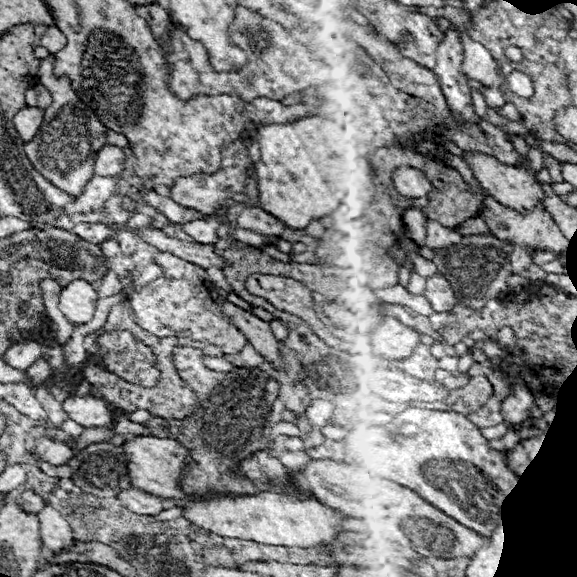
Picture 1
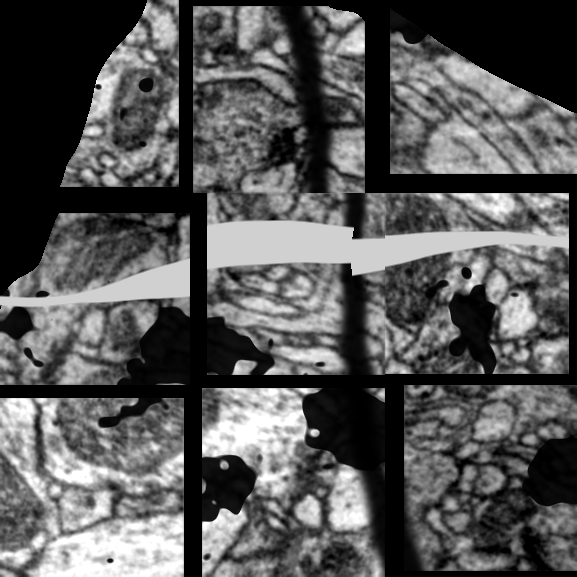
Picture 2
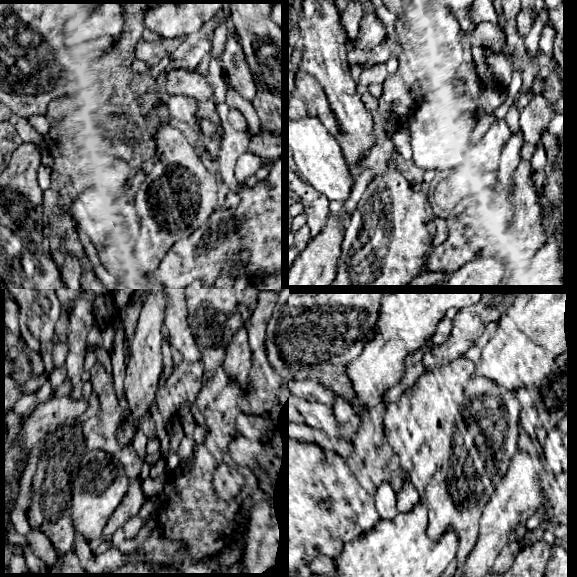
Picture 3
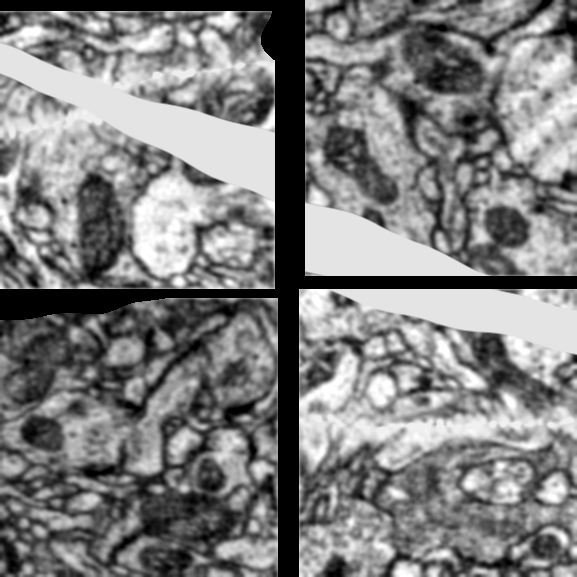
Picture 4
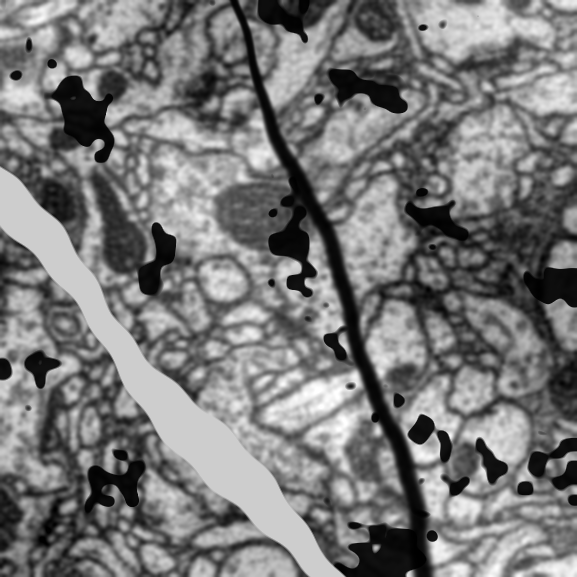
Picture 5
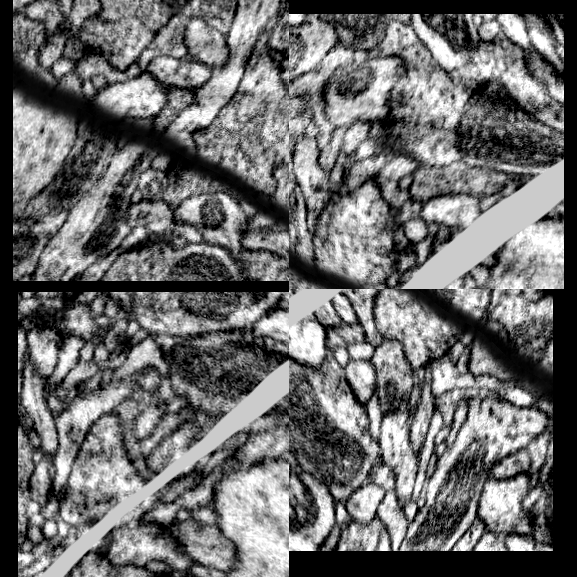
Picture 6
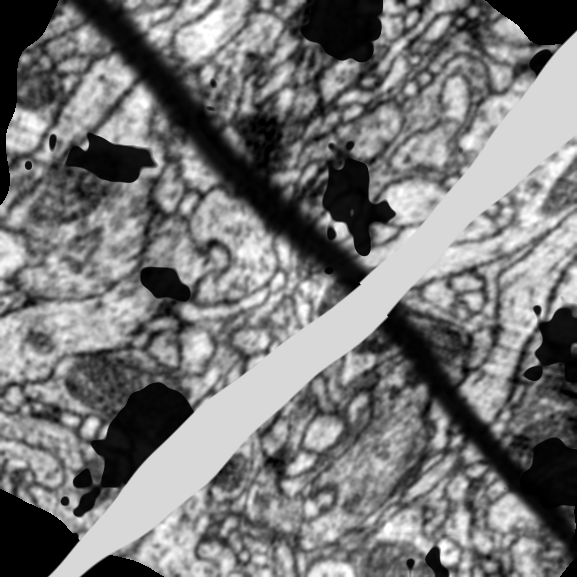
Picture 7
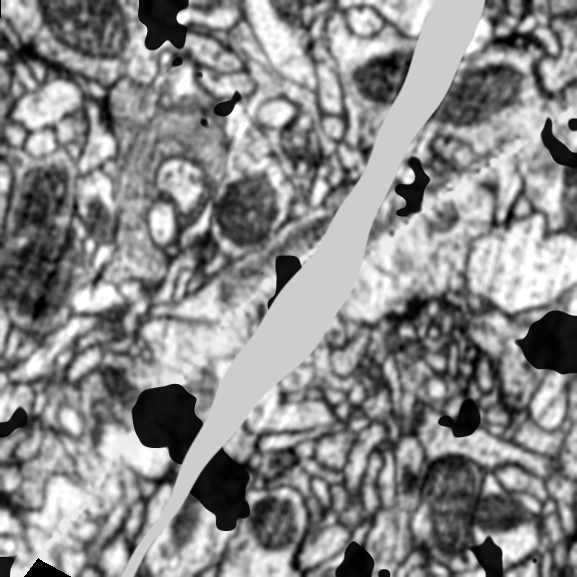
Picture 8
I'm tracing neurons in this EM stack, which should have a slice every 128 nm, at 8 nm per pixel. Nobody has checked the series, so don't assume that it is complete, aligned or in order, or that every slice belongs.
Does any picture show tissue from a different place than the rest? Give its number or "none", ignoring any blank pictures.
5

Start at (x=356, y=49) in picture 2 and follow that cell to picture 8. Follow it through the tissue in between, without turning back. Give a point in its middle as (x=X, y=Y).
(x=44, y=143)

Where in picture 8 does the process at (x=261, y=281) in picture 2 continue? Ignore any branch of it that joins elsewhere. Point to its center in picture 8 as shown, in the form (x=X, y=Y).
(x=234, y=86)

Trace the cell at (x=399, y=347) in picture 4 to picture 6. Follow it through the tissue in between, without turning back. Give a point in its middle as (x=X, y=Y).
(x=354, y=138)

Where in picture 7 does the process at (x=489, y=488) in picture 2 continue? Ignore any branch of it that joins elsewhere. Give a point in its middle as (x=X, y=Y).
(x=343, y=72)

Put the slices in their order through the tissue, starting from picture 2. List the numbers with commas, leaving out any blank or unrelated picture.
2, 1, 7, 3, 8, 4, 6

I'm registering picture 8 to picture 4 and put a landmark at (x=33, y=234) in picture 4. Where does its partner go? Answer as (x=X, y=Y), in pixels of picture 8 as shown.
(x=144, y=327)

